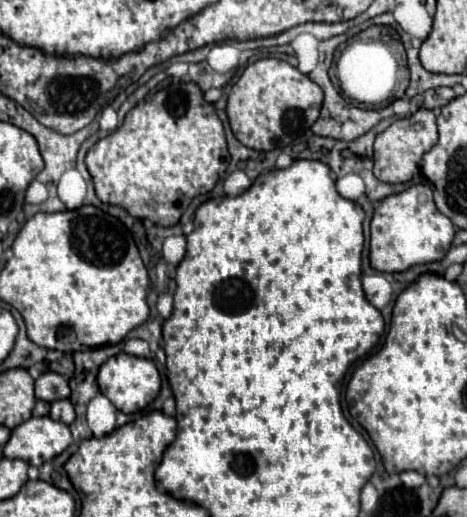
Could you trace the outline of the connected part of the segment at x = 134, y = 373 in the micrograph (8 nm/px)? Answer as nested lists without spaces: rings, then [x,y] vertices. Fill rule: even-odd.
[[[119,353],[115,357],[111,357],[109,361],[105,361],[99,369],[99,389],[101,393],[121,411],[121,413],[137,413],[143,411],[157,395],[161,389],[161,377],[159,371],[155,367],[155,363],[151,359],[143,359],[143,357],[133,357],[127,353]]]

